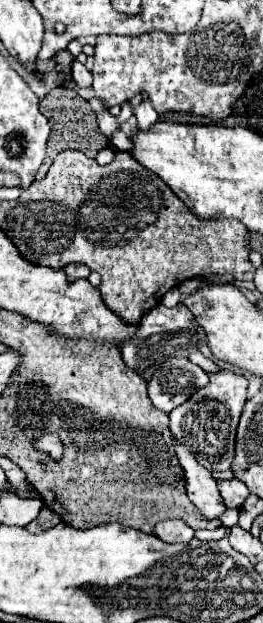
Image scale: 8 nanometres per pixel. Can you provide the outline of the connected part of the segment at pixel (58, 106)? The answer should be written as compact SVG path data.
M58 86L50 92L50 96L40 100L40 112L48 118L48 124L52 128L50 138L48 138L48 146L46 146L46 158L42 162L42 166L36 172L36 180L40 180L44 176L44 172L48 172L54 156L60 150L80 150L84 152L88 158L96 158L96 154L108 146L106 136L100 132L98 122L96 122L96 112L92 112L86 104L84 98L80 98L80 94L74 88L66 88L66 86Z

